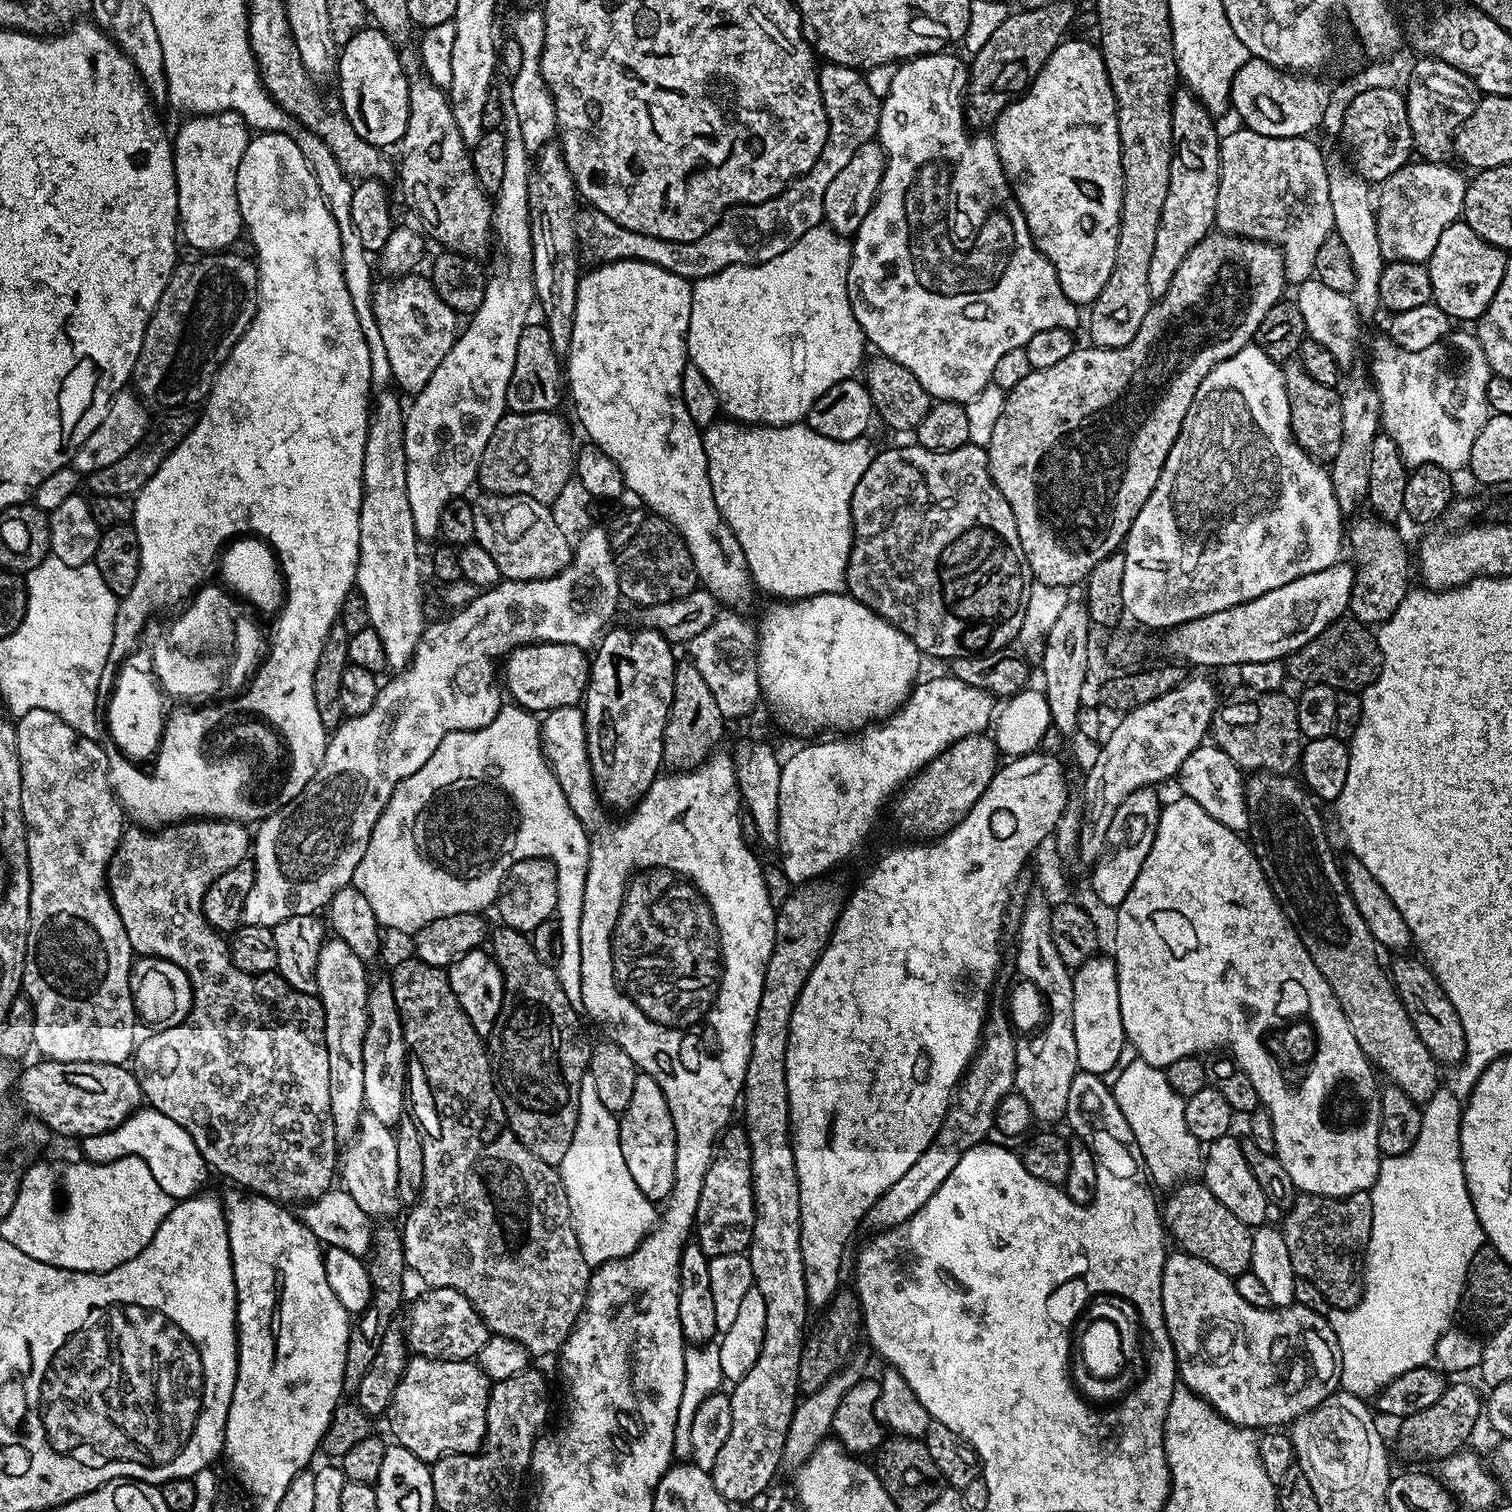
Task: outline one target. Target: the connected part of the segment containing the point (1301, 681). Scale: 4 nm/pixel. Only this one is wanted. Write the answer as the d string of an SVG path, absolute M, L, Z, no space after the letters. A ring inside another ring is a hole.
M1351 618L1335 620L1318 638L1311 640L1286 658L1286 672L1297 680L1297 685L1329 684L1337 690L1356 688L1363 690L1376 679L1380 671L1380 648L1375 635L1365 625Z

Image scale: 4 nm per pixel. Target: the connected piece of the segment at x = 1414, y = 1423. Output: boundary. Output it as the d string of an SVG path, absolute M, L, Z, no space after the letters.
M1449 1383L1434 1406L1426 1406L1426 1410L1418 1414L1403 1417L1400 1448L1408 1456L1450 1456L1465 1447L1464 1439L1479 1420L1482 1420L1482 1396L1468 1384Z

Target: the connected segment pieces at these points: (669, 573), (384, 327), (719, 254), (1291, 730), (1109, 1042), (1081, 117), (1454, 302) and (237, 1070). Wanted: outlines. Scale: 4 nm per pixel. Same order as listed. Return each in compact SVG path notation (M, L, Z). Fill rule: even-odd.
M658 515L645 517L634 538L616 557L620 595L637 607L661 605L686 597L697 589L699 580L688 547L676 529Z
M418 274L401 275L393 279L396 280L393 284L388 280L382 281L381 284L379 281L372 289L372 309L374 318L378 322L378 334L382 334L382 346L386 346L386 358L390 358L392 380L401 393L409 392L409 397L412 398L422 391L426 382L430 382L430 374L434 374L434 370L442 366L442 358L450 354L450 346L454 346L458 335L458 324L456 328L458 313L450 306L446 306L442 298L438 298L427 275L414 275Z
M828 62L819 69L819 74L820 93L828 119L828 137L826 146L822 146L818 162L814 162L806 175L799 176L766 202L742 204L728 209L715 228L692 243L670 242L668 239L638 234L634 230L618 226L614 218L606 218L606 214L596 208L581 207L576 214L576 241L583 259L596 260L592 262L600 264L612 264L616 260L644 261L695 282L702 277L720 273L732 265L765 264L772 261L787 248L794 246L794 242L798 242L802 234L808 233L811 228L821 227L826 186L830 186L834 177L846 167L846 162L854 158L854 150L876 136L881 97L870 90L867 79L855 68Z
M1237 687L1228 702L1218 710L1218 720L1212 728L1212 740L1242 770L1289 775L1299 765L1302 737L1297 724L1295 699L1286 692L1258 692Z
M1097 954L1081 968L1075 969L1072 978L1074 990L1074 1046L1078 1046L1079 1071L1103 1076L1113 1071L1125 1042L1122 1014L1118 1002L1116 961L1111 955Z
M1065 39L1058 45L1054 54L1046 62L1046 66L1036 75L1028 86L1028 91L1009 104L1007 110L1000 115L994 125L996 153L1002 162L1002 170L1008 183L1012 185L1012 193L1016 196L1018 206L1026 218L1026 226L1032 235L1036 249L1054 266L1058 274L1058 282L1062 286L1062 294L1070 298L1074 305L1089 304L1102 294L1102 286L1110 282L1110 270L1114 270L1114 254L1118 246L1118 230L1120 229L1120 211L1122 210L1122 194L1124 193L1124 171L1120 157L1120 139L1118 138L1118 118L1116 117L1116 99L1108 81L1108 71L1104 65L1104 55L1095 43L1087 44L1084 40Z
M1457 222L1446 226L1438 238L1438 246L1434 246L1434 254L1430 254L1426 261L1432 300L1453 321L1479 321L1480 315L1490 306L1498 290L1498 282L1502 282L1508 259L1505 249L1495 248L1490 242L1474 234L1468 224Z
M197 818L170 824L159 830L132 826L125 831L123 840L108 864L108 890L112 893L112 905L118 910L120 921L126 930L126 938L130 938L130 946L137 957L157 956L160 960L174 962L174 966L188 975L192 984L192 1008L188 1011L188 1017L178 1026L153 1031L153 1036L148 1036L145 1040L143 1037L137 1043L134 1049L134 1073L141 1086L143 1099L151 1107L166 1114L166 1118L174 1118L174 1122L178 1122L178 1126L182 1126L182 1130L186 1130L186 1134L194 1138L194 1146L198 1146L202 1158L213 1173L221 1172L236 1183L233 1185L258 1196L268 1196L277 1202L307 1202L329 1192L333 1187L332 1179L335 1176L337 1179L338 1176L338 1137L330 1110L330 1062L324 1045L324 1008L320 1004L319 995L294 990L278 974L253 974L238 970L232 961L229 941L215 928L211 928L208 919L204 917L204 895L208 887L222 874L226 874L230 866L238 866L238 862L249 859L249 856L249 829L230 820ZM288 1064L296 1064L296 1072L288 1072Z

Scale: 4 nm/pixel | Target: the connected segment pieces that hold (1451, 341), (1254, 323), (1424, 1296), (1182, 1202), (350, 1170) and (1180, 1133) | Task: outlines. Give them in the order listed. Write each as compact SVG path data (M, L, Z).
M1453 330L1446 339L1426 346L1426 350L1402 350L1396 343L1381 338L1372 348L1371 383L1380 395L1380 422L1383 435L1394 438L1404 463L1409 466L1433 464L1442 470L1456 474L1459 468L1468 468L1470 450L1474 450L1474 438L1487 422L1490 409L1486 402L1486 386L1494 375L1488 365L1480 339L1471 331Z
M1219 230L1213 231L1206 238L1202 238L1202 242L1198 242L1198 246L1190 250L1190 254L1186 254L1186 262L1178 266L1178 274L1174 274L1170 290L1149 308L1146 318L1142 318L1138 334L1134 334L1127 348L1078 346L1055 366L1046 366L1046 370L1032 369L1030 374L1026 374L1026 378L1022 378L1022 382L1018 382L1018 386L1014 386L1012 391L1007 393L1004 409L998 422L994 422L994 434L990 434L987 446L988 469L998 490L1002 490L1002 498L1006 498L1006 502L1010 502L1010 510L1014 510L1014 522L1018 538L1022 542L1022 550L1026 554L1026 562L1039 583L1071 589L1072 584L1079 585L1087 581L1094 566L1098 566L1102 558L1106 558L1123 545L1134 518L1138 518L1138 510L1146 506L1146 498L1150 498L1154 486L1158 486L1158 478L1170 454L1170 446L1174 446L1178 438L1182 422L1190 410L1190 402L1194 402L1194 394L1198 394L1198 386L1202 386L1202 378L1206 378L1206 374L1210 374L1210 370L1214 370L1218 362L1238 354L1238 350L1253 343L1258 326L1262 326L1262 318L1266 318L1266 314L1275 304L1281 303L1283 296L1280 295L1284 292L1284 284L1286 285L1284 254L1275 244L1250 240L1246 236L1230 236L1227 232Z
M1447 1086L1437 1087L1436 1092L1423 1105L1420 1117L1420 1129L1410 1146L1397 1156L1384 1156L1380 1161L1378 1178L1373 1182L1370 1189L1372 1197L1372 1224L1370 1242L1364 1257L1364 1293L1360 1296L1359 1302L1353 1308L1334 1308L1330 1312L1330 1323L1334 1334L1338 1338L1342 1366L1340 1367L1340 1388L1351 1396L1361 1398L1375 1397L1377 1392L1382 1391L1398 1374L1406 1374L1406 1370L1425 1367L1435 1357L1436 1347L1439 1338L1450 1328L1448 1319L1459 1309L1464 1295L1464 1280L1468 1277L1468 1267L1477 1252L1485 1247L1484 1231L1478 1222L1478 1214L1474 1214L1472 1199L1468 1193L1466 1180L1464 1178L1464 1167L1460 1162L1460 1114L1462 1111L1462 1100L1457 1093L1452 1092Z
M1202 1182L1181 1183L1173 1192L1176 1193L1162 1204L1162 1219L1165 1229L1170 1230L1171 1239L1173 1236L1183 1251L1202 1258L1202 1262L1210 1262L1210 1266L1222 1270L1222 1274L1235 1278L1249 1271L1253 1229L1238 1222L1238 1218L1234 1218Z
M369 1114L361 1115L354 1132L354 1139L345 1148L348 1149L345 1152L343 1149L342 1152L343 1191L348 1192L350 1198L358 1202L358 1206L362 1206L367 1216L396 1218L392 1216L398 1215L399 1217L402 1205L398 1194L398 1146L395 1131Z
M1137 1058L1119 1071L1121 1077L1118 1084L1112 1087L1112 1097L1118 1102L1118 1110L1122 1110L1122 1118L1130 1126L1134 1138L1138 1142L1138 1150L1144 1159L1144 1167L1153 1185L1179 1185L1201 1171L1202 1145L1190 1134L1184 1117L1185 1097L1180 1096L1166 1082L1163 1068L1150 1066Z

